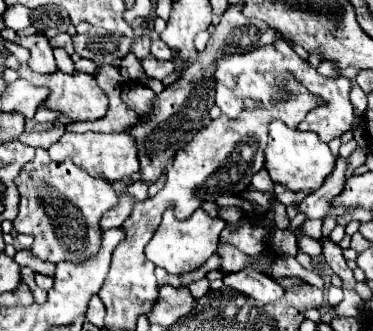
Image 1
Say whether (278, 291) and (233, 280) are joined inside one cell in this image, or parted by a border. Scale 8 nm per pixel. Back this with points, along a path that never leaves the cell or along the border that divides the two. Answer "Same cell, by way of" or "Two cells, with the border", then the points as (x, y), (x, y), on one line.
Same cell, by way of (278, 293)

